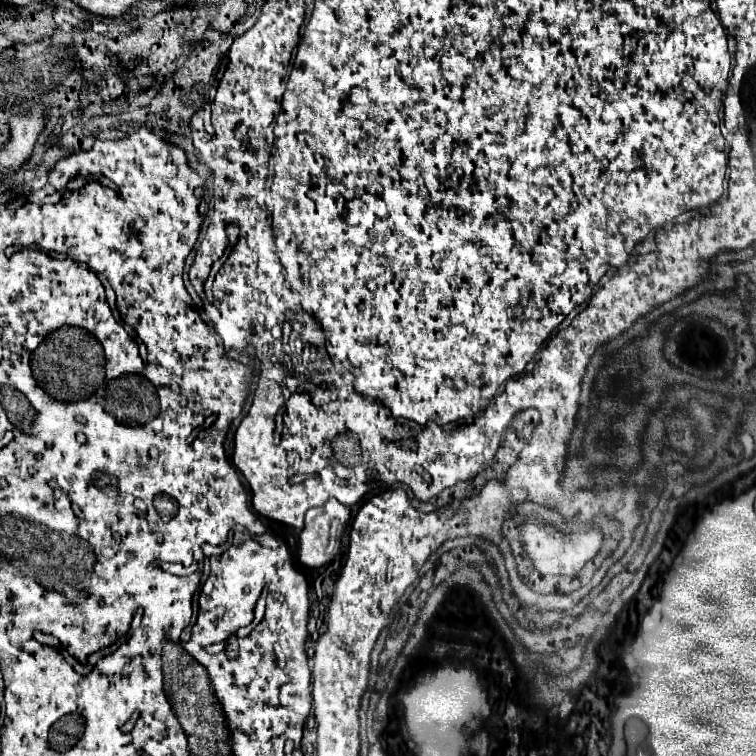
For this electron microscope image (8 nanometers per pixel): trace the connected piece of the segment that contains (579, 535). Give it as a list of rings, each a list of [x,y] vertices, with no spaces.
[[[527,520],[521,526],[521,538],[525,544],[527,554],[533,558],[535,568],[541,574],[577,574],[585,562],[589,562],[601,548],[601,532],[599,530],[587,530],[587,532],[575,532],[575,534],[559,534],[551,528],[539,528],[533,524],[533,520]]]

